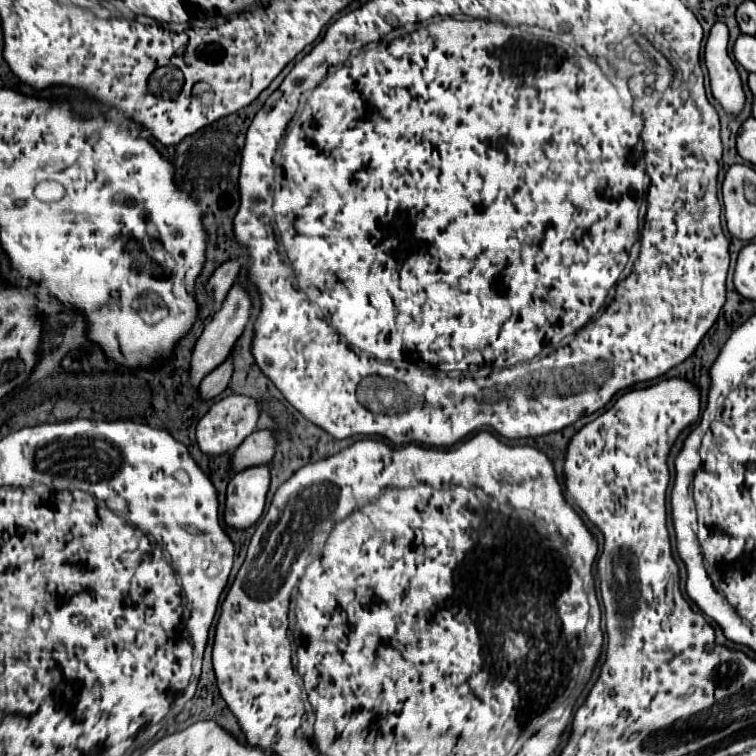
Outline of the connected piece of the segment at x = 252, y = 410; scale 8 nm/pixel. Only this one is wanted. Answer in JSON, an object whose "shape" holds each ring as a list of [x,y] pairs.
{"shape":[[[229,395],[221,401],[217,401],[207,415],[199,421],[197,425],[197,443],[203,453],[207,455],[221,455],[227,451],[237,449],[247,435],[251,435],[257,427],[259,419],[259,405],[255,399],[245,397],[245,395]]]}

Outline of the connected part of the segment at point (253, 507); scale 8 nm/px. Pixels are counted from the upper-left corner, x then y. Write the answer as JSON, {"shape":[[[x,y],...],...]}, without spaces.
{"shape":[[[255,465],[237,471],[227,487],[225,521],[235,529],[251,527],[265,509],[265,499],[271,483],[269,465]]]}

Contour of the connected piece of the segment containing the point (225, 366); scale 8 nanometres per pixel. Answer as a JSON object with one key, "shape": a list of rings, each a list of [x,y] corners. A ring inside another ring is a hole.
{"shape":[[[227,357],[219,367],[215,367],[199,385],[199,391],[201,391],[201,397],[203,399],[213,399],[217,397],[219,393],[225,391],[225,387],[229,385],[229,379],[233,375],[233,359]]]}

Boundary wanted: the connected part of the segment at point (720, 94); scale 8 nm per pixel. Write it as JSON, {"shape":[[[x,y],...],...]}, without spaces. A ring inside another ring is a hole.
{"shape":[[[715,23],[705,45],[705,65],[711,79],[711,93],[717,103],[733,117],[745,107],[745,91],[739,71],[727,53],[729,31],[723,23]]]}

